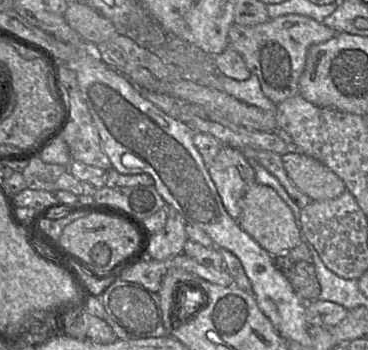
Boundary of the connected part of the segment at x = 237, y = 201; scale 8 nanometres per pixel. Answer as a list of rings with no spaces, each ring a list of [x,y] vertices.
[[[222,146],[208,173],[227,213],[238,222],[241,203],[247,190],[255,184],[255,173],[241,150]]]

